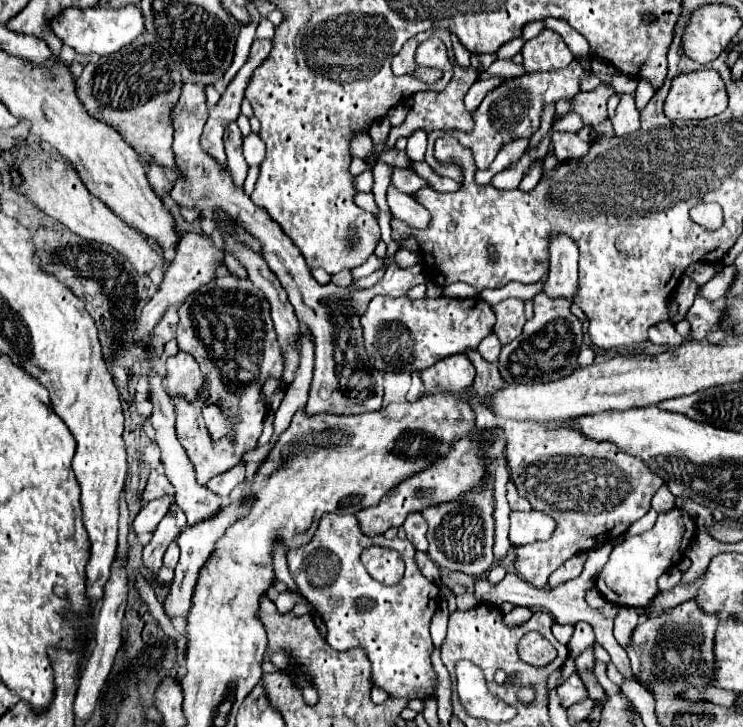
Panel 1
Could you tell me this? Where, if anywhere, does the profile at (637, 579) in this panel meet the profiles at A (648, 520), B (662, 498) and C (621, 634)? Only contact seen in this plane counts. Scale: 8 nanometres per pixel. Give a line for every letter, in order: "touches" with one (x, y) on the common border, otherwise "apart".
A: touches (645, 531)
B: touches (666, 511)
C: touches (630, 606)

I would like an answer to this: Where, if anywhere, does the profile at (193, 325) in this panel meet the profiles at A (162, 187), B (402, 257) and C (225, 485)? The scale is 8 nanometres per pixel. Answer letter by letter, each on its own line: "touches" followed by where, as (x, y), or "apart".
A: apart
B: apart
C: touches (221, 473)

